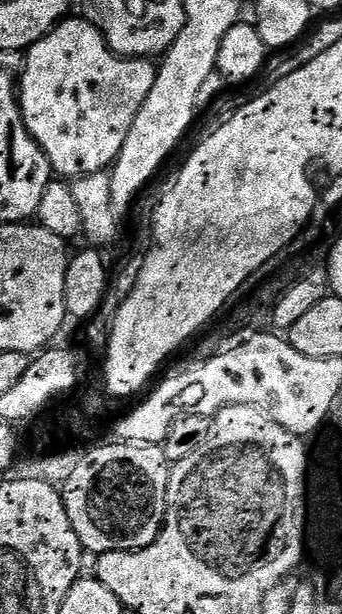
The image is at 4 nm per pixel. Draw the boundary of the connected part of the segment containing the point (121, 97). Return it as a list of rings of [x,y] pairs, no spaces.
[[[83,16],[64,18],[40,42],[35,42],[26,53],[27,63],[17,82],[19,106],[23,109],[23,123],[27,125],[27,130],[35,139],[35,143],[43,149],[45,156],[51,161],[52,171],[63,180],[78,180],[88,174],[104,173],[118,158],[121,148],[125,144],[125,136],[129,136],[129,128],[133,128],[133,120],[137,120],[137,112],[141,108],[141,104],[145,104],[145,96],[149,96],[149,92],[153,88],[156,63],[146,58],[125,58],[122,54],[115,54],[111,50],[111,45],[103,39],[103,33]]]

